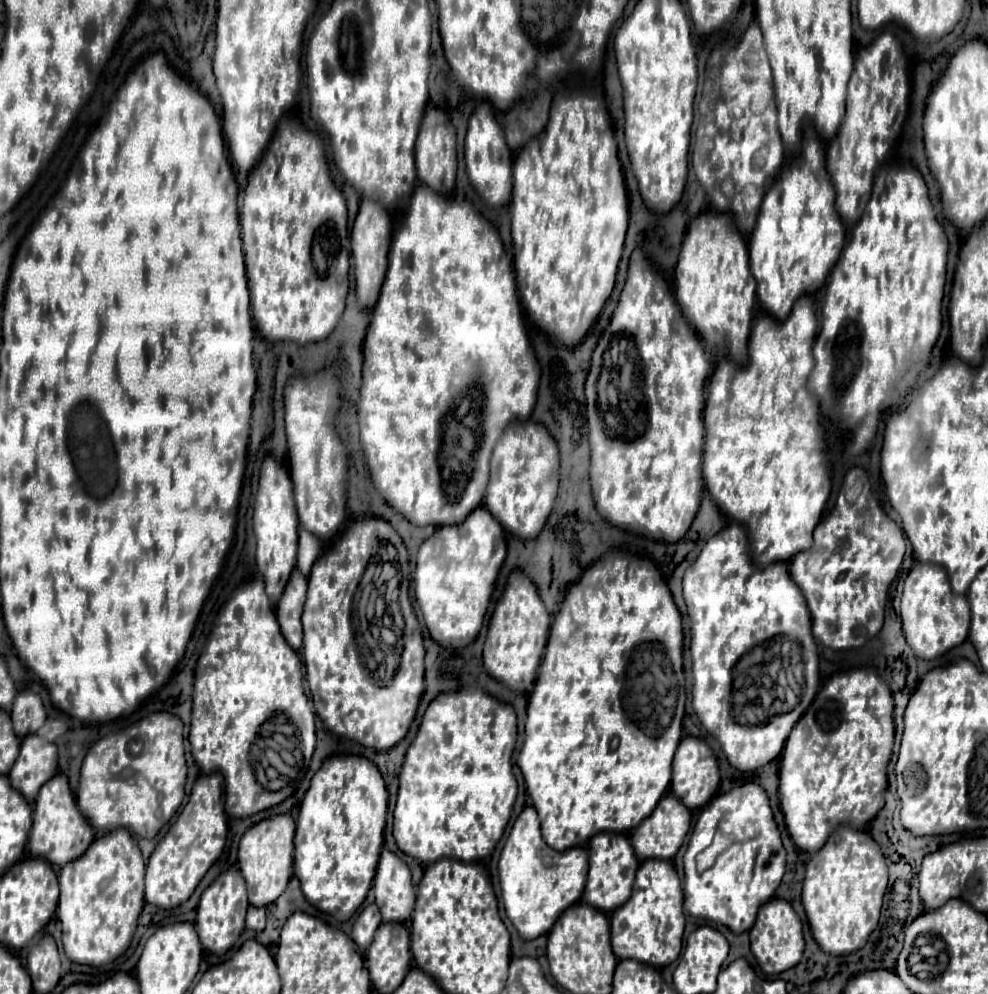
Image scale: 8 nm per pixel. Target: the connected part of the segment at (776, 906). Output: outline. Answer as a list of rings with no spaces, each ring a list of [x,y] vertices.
[[[770,899],[766,905],[760,907],[758,919],[754,927],[750,929],[750,949],[762,969],[764,975],[778,975],[802,959],[804,953],[804,939],[802,939],[802,923],[796,915],[796,911],[790,907],[788,901],[784,899]]]

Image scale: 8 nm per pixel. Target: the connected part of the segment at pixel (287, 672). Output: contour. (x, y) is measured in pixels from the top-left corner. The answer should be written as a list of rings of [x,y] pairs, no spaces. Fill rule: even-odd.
[[[256,577],[248,585],[242,585],[224,611],[218,615],[212,635],[206,643],[206,649],[202,651],[196,675],[194,675],[194,707],[192,707],[192,727],[190,727],[190,745],[192,745],[192,757],[200,767],[200,773],[220,773],[226,781],[226,815],[234,819],[244,819],[250,815],[260,813],[262,809],[276,807],[284,799],[288,799],[300,785],[302,777],[306,775],[310,759],[306,755],[314,749],[316,735],[314,735],[314,723],[316,717],[310,709],[308,697],[302,687],[302,663],[298,653],[284,641],[280,633],[280,625],[276,621],[276,613],[270,605],[270,599],[264,591],[264,581]],[[272,713],[284,713],[300,731],[300,735],[276,735],[266,741],[266,751],[256,757],[256,749],[250,751],[252,743],[256,743],[258,729]]]

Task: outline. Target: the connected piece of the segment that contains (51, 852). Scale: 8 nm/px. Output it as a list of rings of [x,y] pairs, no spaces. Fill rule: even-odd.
[[[54,775],[38,793],[38,801],[34,803],[34,825],[30,833],[30,855],[38,859],[46,859],[52,867],[64,867],[70,861],[76,861],[86,853],[94,839],[94,831],[90,823],[78,813],[74,805],[74,797],[68,787],[68,779],[64,775]]]

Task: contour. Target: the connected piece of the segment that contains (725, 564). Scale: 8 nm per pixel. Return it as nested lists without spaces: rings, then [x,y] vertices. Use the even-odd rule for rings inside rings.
[[[732,523],[710,537],[696,561],[684,575],[684,601],[690,617],[692,653],[692,707],[702,727],[718,739],[732,767],[756,771],[774,761],[796,725],[818,693],[818,647],[812,637],[810,611],[798,585],[794,585],[788,563],[758,567],[750,559],[748,533]]]

